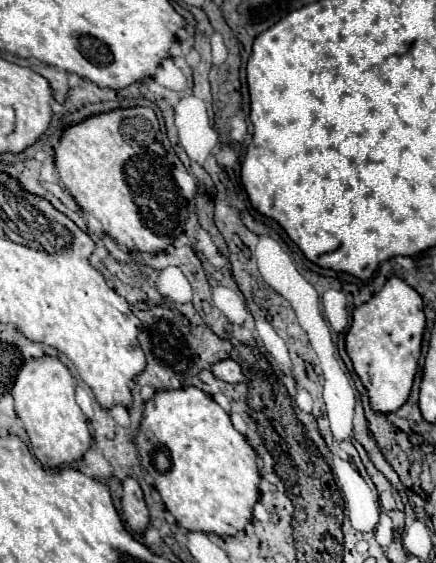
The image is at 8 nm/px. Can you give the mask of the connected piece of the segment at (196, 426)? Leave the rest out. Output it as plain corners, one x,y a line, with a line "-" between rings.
184,386
180,390
156,390
154,398
144,404
134,444
138,448
142,468
152,476
154,488
160,492
166,510
182,528
190,532
234,536
236,532
242,532
250,522
252,506
260,496
256,452
246,442
246,438
234,430
230,416
208,394
194,386

